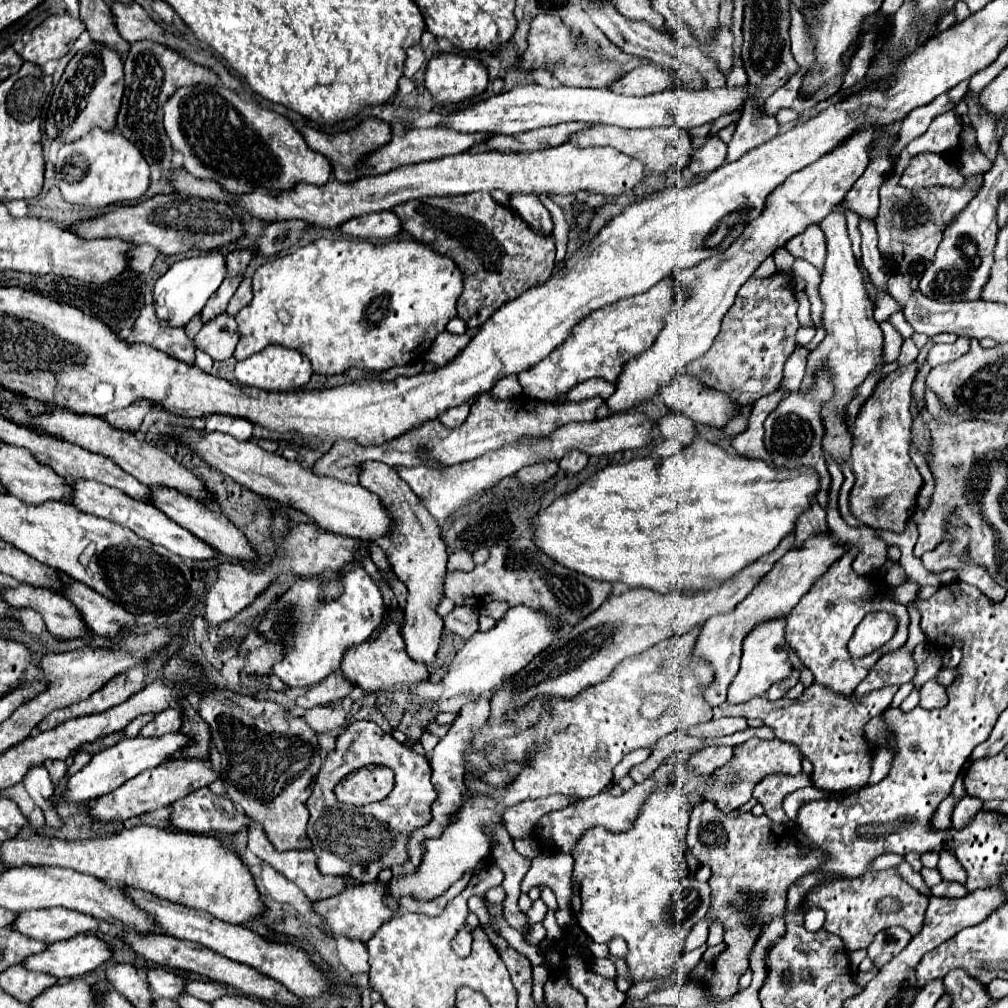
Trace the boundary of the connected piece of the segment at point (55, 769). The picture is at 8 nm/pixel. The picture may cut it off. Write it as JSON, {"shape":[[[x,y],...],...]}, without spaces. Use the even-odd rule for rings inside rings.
{"shape":[[[46,761],[44,763],[44,767],[48,769],[48,773],[50,773],[50,779],[56,783],[56,781],[60,781],[60,777],[64,777],[64,773],[66,773],[66,763],[64,761]]]}

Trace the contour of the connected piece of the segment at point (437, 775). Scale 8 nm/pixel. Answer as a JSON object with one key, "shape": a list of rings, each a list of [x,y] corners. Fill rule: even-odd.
{"shape":[[[482,699],[482,701],[476,701],[476,703],[468,703],[462,707],[462,711],[458,713],[456,721],[452,723],[452,727],[448,729],[448,735],[434,747],[434,753],[430,757],[430,767],[432,767],[432,785],[438,793],[434,805],[432,805],[432,821],[426,825],[426,827],[418,827],[410,833],[410,839],[408,839],[408,845],[406,845],[406,853],[408,853],[408,859],[406,863],[402,865],[394,865],[392,867],[392,873],[410,873],[416,869],[416,865],[420,863],[422,859],[422,849],[420,849],[420,843],[428,837],[438,837],[444,827],[450,823],[448,815],[452,817],[454,809],[462,803],[460,797],[464,797],[464,791],[466,791],[466,785],[464,785],[464,757],[468,755],[468,745],[472,745],[472,737],[476,735],[476,729],[480,729],[486,721],[488,721],[488,715],[490,715],[490,705],[488,705],[488,699]]]}

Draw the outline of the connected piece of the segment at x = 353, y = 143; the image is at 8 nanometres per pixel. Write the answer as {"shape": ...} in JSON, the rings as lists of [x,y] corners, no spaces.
{"shape":[[[366,117],[356,129],[350,129],[350,131],[340,131],[340,133],[324,133],[320,129],[314,129],[310,125],[302,125],[300,129],[302,137],[306,139],[306,143],[310,145],[312,151],[318,151],[322,153],[324,157],[328,157],[328,161],[332,163],[332,173],[338,181],[354,181],[358,179],[358,173],[354,171],[354,165],[360,157],[364,157],[366,153],[370,153],[372,149],[388,143],[390,139],[390,125],[380,121],[380,119],[372,119],[372,117]]]}

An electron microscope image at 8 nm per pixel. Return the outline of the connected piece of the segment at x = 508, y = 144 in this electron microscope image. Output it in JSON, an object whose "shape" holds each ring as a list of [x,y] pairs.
{"shape":[[[564,123],[564,125],[552,125],[544,129],[532,129],[528,133],[518,135],[492,135],[482,143],[482,149],[494,149],[494,151],[536,151],[536,149],[548,149],[562,145],[570,139],[576,131],[590,127],[586,123]]]}

